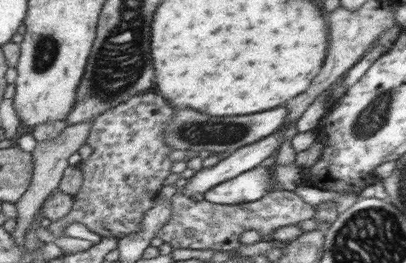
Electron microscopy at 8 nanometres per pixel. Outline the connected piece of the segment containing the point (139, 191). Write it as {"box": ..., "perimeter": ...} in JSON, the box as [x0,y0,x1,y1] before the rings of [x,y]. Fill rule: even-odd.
{"box":[47,92,174,241],"perimeter":[[[149,92],[142,94],[143,96],[134,96],[131,100],[104,112],[94,120],[87,140],[93,152],[79,164],[84,174],[83,186],[74,197],[69,214],[61,220],[52,221],[47,227],[57,239],[65,237],[65,230],[75,222],[84,224],[88,230],[102,238],[117,238],[119,241],[143,230],[146,212],[156,205],[167,176],[171,176],[173,172],[171,151],[174,148],[166,142],[166,126],[174,116],[171,104],[163,96]]]}

